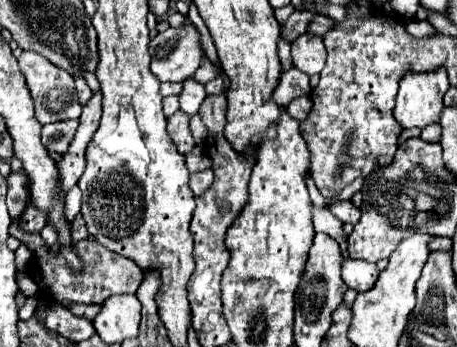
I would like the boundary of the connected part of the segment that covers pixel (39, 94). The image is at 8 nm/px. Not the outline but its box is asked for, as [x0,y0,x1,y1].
[19,52,81,124]

